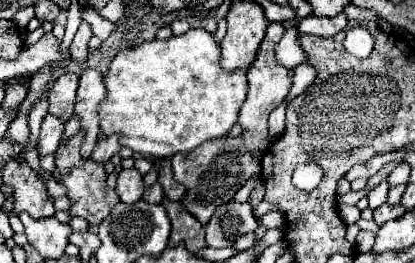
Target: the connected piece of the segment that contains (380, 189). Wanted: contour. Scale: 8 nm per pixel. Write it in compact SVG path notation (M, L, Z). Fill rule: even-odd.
M382 181L380 185L376 185L370 193L368 193L368 203L370 203L370 209L376 209L380 205L386 203L386 197L388 197L388 183Z

